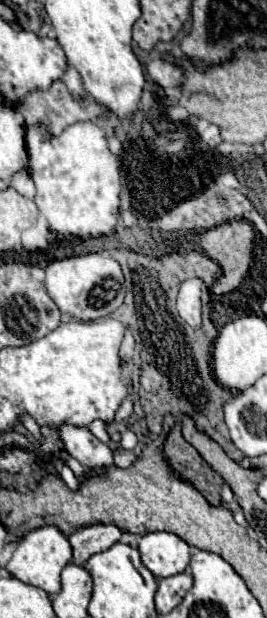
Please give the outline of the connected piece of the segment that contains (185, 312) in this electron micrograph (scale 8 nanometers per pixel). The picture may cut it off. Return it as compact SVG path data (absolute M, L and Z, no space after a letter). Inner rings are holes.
M201 279L183 281L177 297L179 315L193 327L201 325L201 285Z

